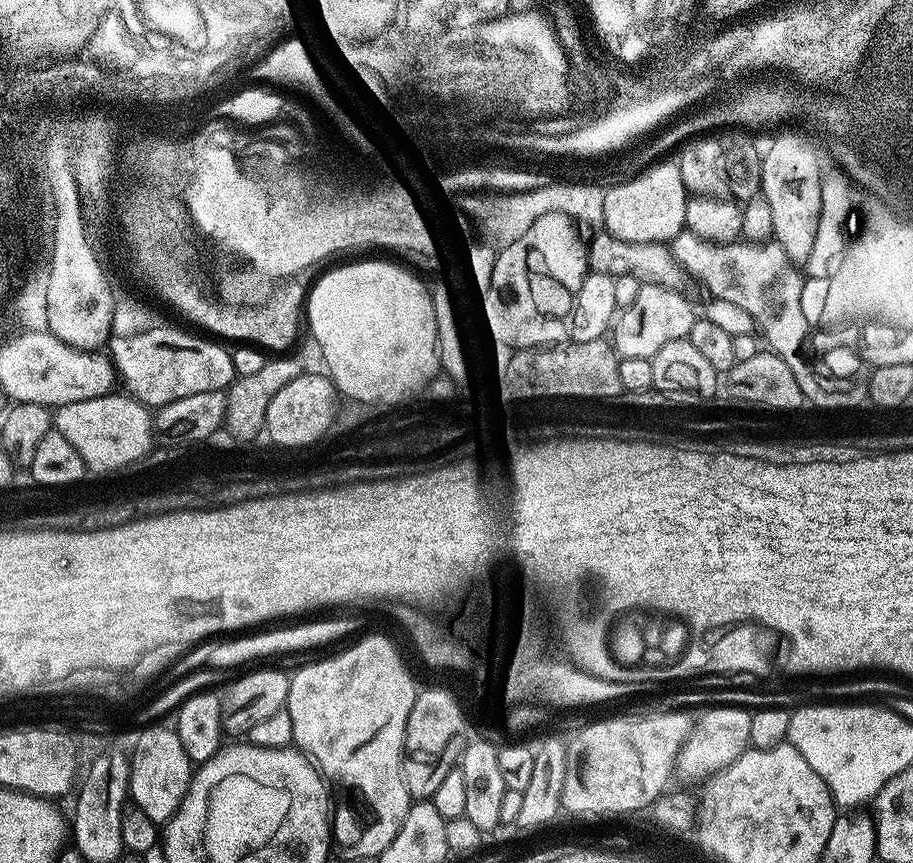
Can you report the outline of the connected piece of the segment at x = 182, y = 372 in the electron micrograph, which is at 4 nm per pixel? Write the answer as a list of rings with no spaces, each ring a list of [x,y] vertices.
[[[167,326],[132,337],[113,335],[110,340],[112,350],[108,354],[127,390],[125,393],[148,408],[161,408],[190,395],[208,394],[208,384],[212,384],[212,376],[208,376],[208,352],[197,352],[191,335],[174,332],[172,328]]]

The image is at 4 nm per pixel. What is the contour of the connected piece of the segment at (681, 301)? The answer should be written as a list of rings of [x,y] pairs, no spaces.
[[[641,283],[634,302],[625,308],[619,309],[618,315],[610,329],[610,343],[621,358],[651,358],[666,346],[666,342],[683,340],[690,334],[690,326],[698,318],[698,312],[692,309],[692,304],[680,292],[675,292],[674,287],[667,284]]]

